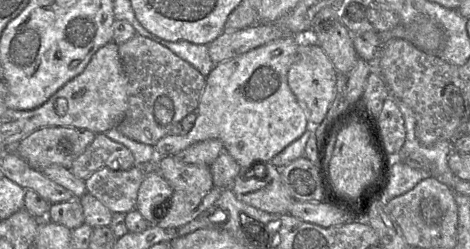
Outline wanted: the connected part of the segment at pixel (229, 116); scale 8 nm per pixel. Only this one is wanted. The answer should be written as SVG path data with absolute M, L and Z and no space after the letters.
M309 29L215 65L205 78L193 128L185 135L161 138L153 146L156 158L174 156L197 142L218 139L241 169L270 162L307 129L307 116L288 86L287 72L299 47L315 44L317 37Z

